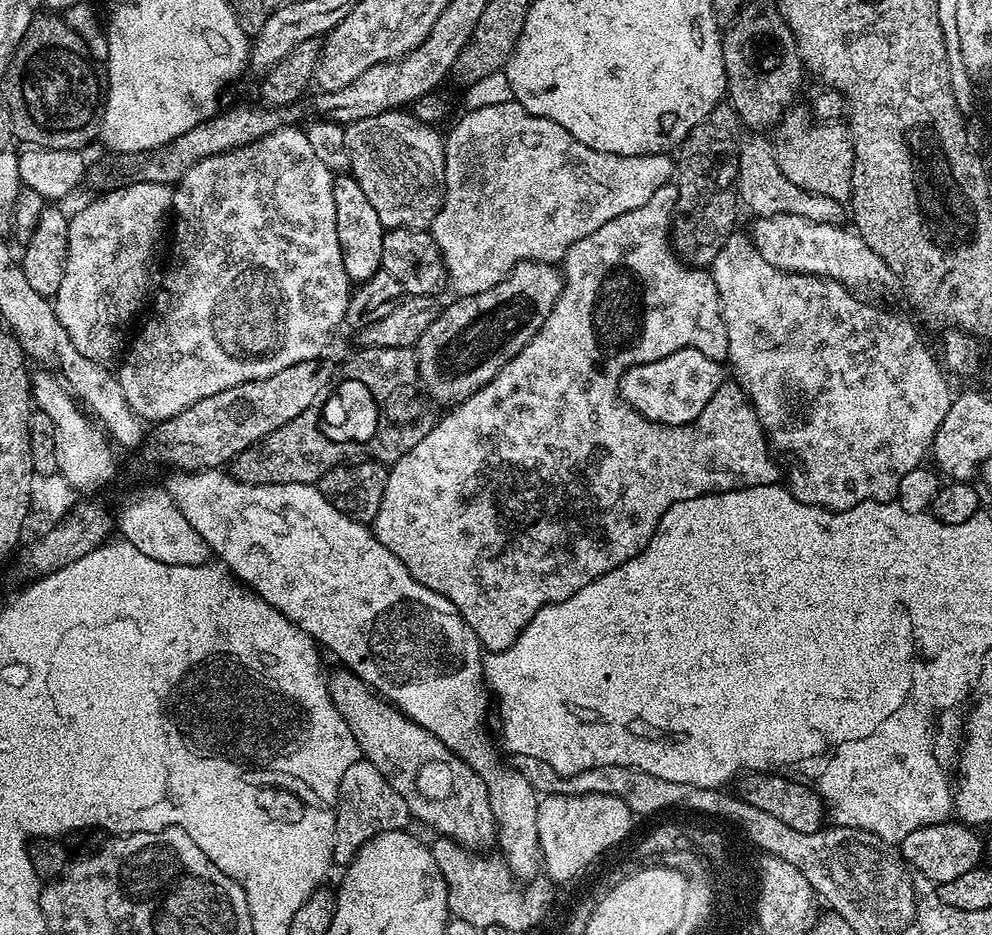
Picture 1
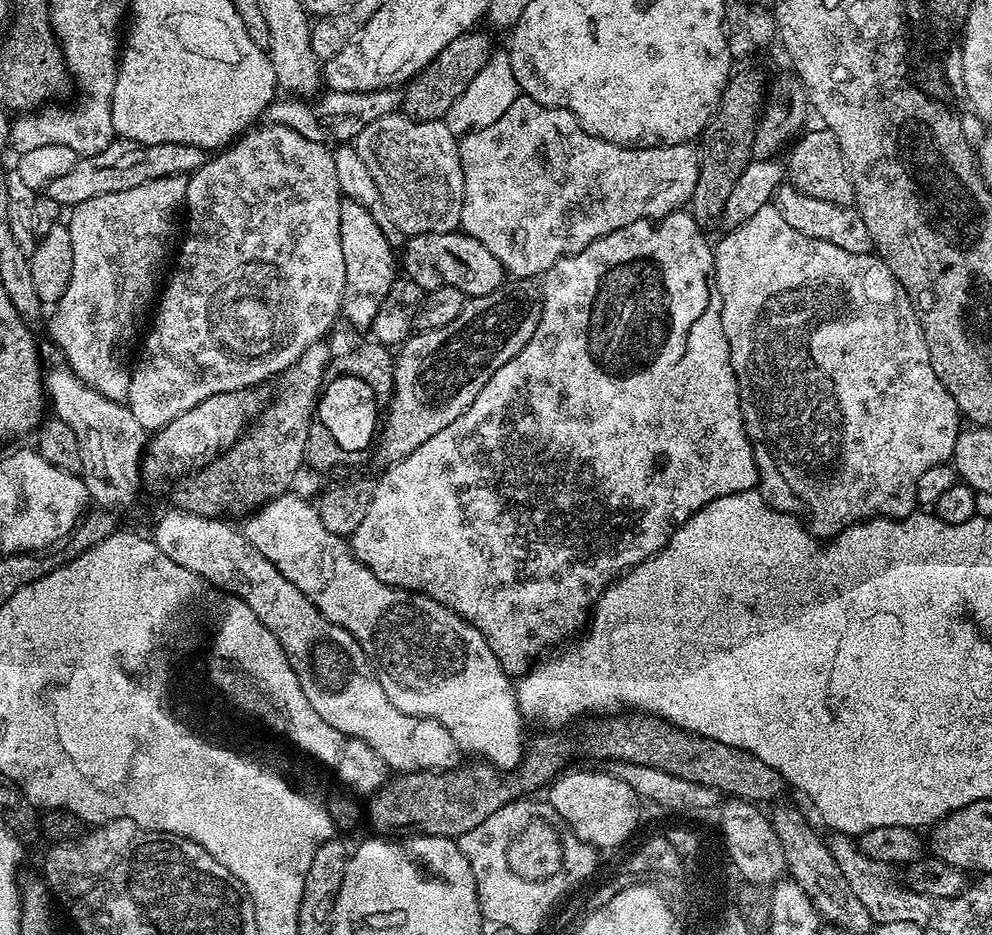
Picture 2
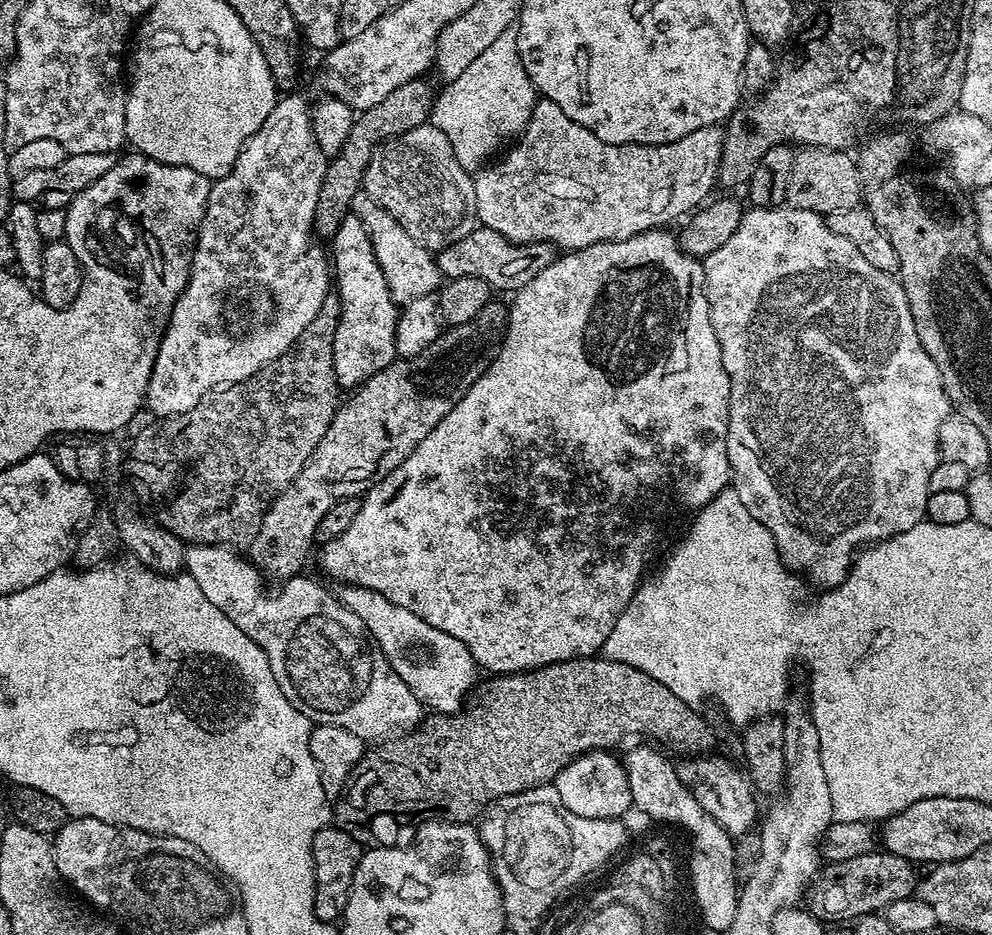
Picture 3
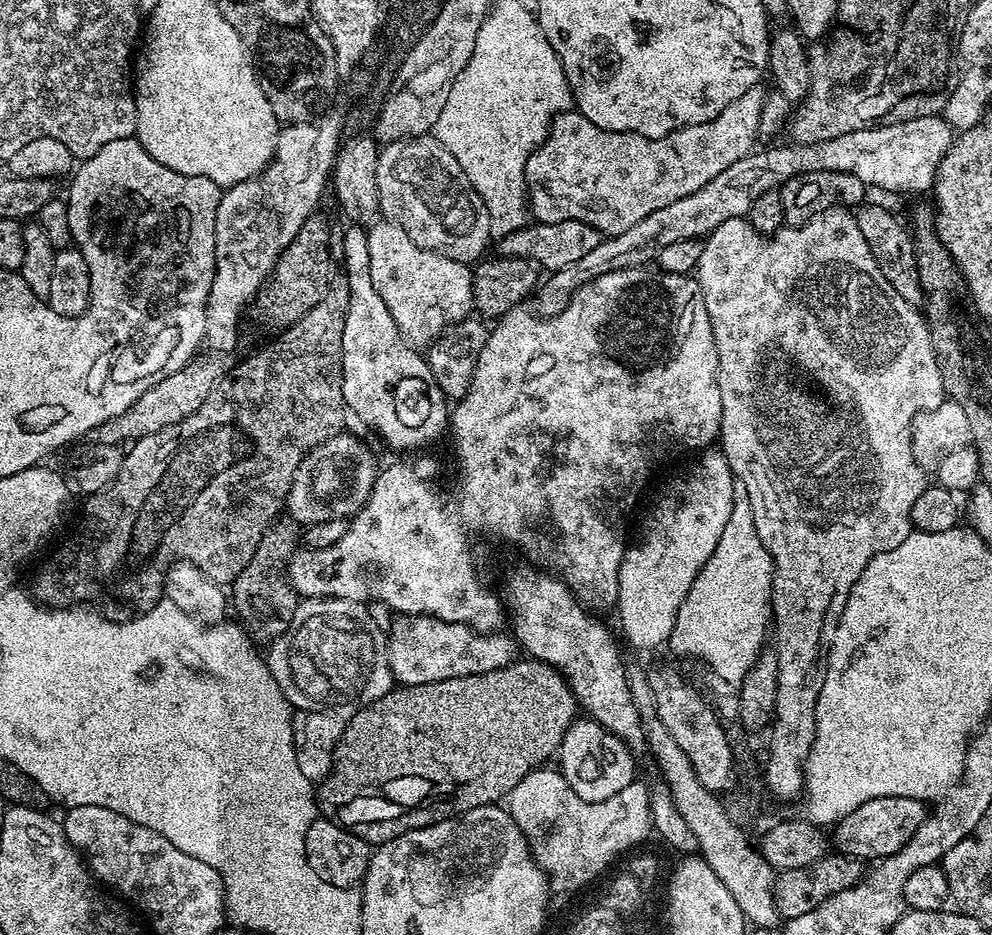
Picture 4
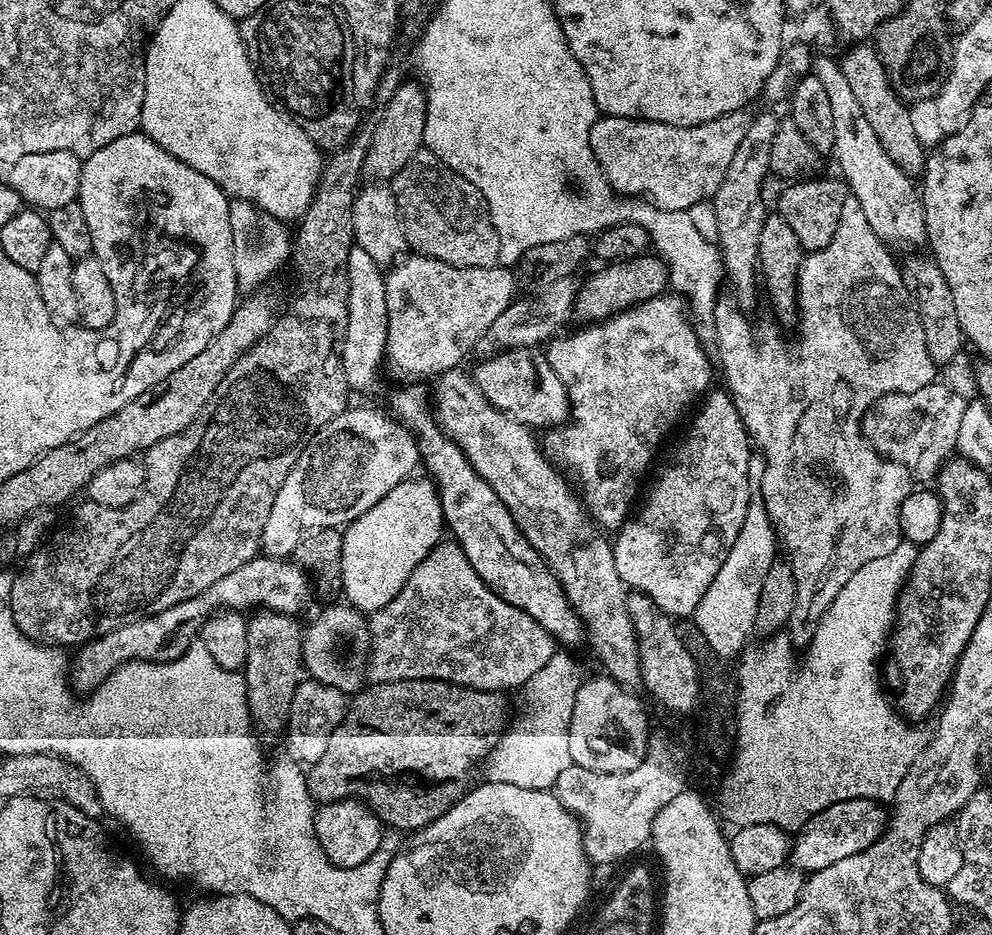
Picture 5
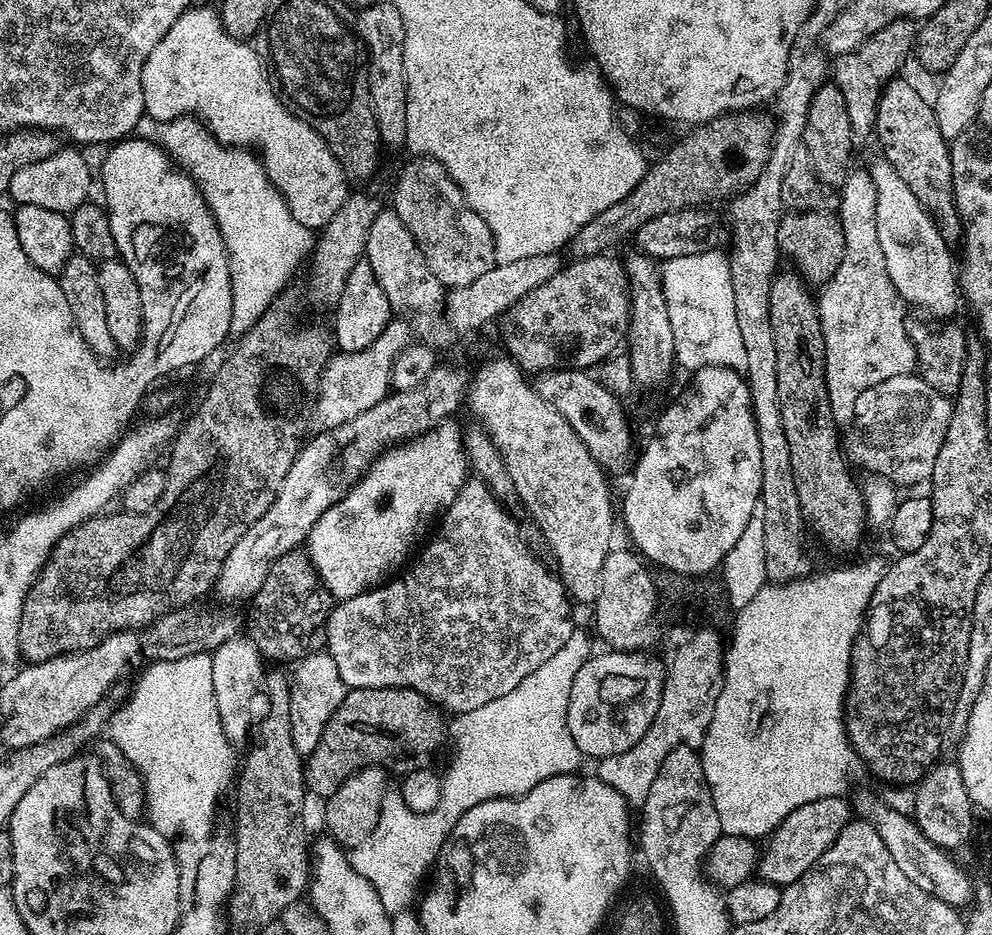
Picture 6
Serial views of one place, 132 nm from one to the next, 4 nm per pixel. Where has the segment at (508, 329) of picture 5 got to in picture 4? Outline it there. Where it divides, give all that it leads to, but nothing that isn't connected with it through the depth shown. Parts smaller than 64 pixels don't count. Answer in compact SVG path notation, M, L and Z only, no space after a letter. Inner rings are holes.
M939 115L851 131L817 143L787 142L782 148L768 146L765 152L753 151L734 162L734 166L726 166L726 170L722 170L718 178L706 182L702 190L686 198L678 198L678 202L670 202L670 206L654 210L654 214L646 214L646 218L630 226L630 230L601 239L599 246L590 250L590 254L551 273L548 281L545 284L543 281L534 293L535 315L545 318L556 316L572 301L572 295L586 286L586 282L602 278L602 274L610 274L614 270L647 265L655 261L659 251L670 243L707 237L709 232L722 226L722 222L730 222L730 218L739 216L747 217L750 206L754 206L762 194L779 189L795 176L812 172L854 173L870 188L874 186L888 192L929 191L935 185L937 166L953 139L954 130Z

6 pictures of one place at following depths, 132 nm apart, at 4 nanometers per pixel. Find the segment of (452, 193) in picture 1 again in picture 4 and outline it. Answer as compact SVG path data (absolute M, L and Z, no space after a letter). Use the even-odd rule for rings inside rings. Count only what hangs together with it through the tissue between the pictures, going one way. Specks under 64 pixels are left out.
M748 88L746 94L742 94L742 98L734 98L734 102L730 102L730 106L726 106L718 118L679 128L662 138L602 130L602 126L594 126L594 122L590 122L590 118L581 112L560 112L553 118L547 138L532 151L526 162L524 182L531 215L542 224L563 220L586 222L605 237L617 236L630 230L630 226L642 222L646 214L654 214L654 210L662 210L662 206L670 206L670 202L678 202L678 198L686 198L702 190L702 186L718 178L726 166L734 166L734 162L753 151L752 143L758 140L759 118L766 97L762 88Z

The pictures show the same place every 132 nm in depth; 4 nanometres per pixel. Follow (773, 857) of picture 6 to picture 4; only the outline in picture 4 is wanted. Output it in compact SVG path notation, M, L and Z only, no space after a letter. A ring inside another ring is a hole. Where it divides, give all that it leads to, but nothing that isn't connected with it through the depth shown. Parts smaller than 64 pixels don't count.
M887 796L862 802L858 810L846 814L846 818L834 825L835 851L846 856L855 856L861 862L879 862L885 856L898 854L898 850L902 850L902 846L906 846L906 842L914 838L924 819L930 815L929 809L924 809L924 804L923 799L914 796Z

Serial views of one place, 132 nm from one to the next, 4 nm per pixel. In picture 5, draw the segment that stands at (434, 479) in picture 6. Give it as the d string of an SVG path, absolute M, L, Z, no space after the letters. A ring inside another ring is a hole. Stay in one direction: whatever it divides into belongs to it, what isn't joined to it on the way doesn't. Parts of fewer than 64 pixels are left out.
M409 478L394 486L366 514L343 529L340 586L343 599L357 612L371 614L382 610L406 586L421 559L441 543L443 536L440 535L445 535L446 525L435 483L428 478L416 479Z

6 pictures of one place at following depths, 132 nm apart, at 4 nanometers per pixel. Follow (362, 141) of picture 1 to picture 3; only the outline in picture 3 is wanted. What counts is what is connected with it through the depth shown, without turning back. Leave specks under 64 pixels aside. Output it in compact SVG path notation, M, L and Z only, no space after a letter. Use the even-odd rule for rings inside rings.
M431 123L418 126L414 130L406 130L406 134L385 140L370 158L370 166L364 172L363 191L370 194L378 206L390 210L398 222L402 222L402 230L414 238L424 248L439 250L466 238L478 227L476 218L476 181L473 173L458 162L454 154L454 146L450 146L450 138L442 134L442 130L433 128Z

